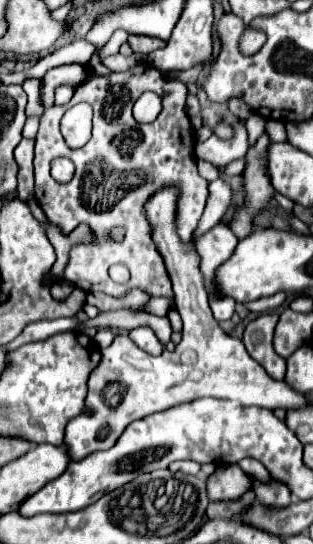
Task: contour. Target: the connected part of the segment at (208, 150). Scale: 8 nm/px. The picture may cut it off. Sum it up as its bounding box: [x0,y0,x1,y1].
[195,122,249,168]

